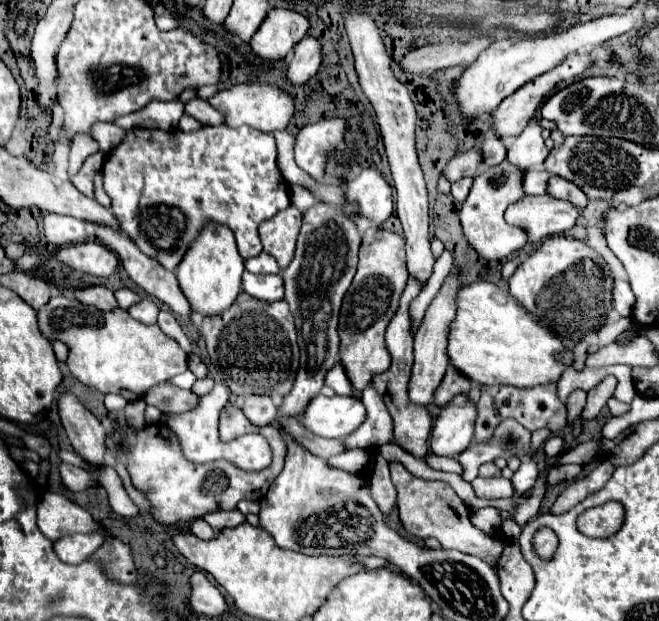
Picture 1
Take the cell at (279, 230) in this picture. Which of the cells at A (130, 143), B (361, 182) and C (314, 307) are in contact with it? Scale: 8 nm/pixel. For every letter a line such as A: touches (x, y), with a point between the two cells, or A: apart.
A: touches (268, 219)
B: apart
C: touches (295, 243)

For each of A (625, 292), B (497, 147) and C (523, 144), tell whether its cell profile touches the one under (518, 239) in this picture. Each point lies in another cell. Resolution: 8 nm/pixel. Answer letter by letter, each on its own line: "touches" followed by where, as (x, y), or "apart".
A: apart
B: touches (496, 164)
C: touches (513, 164)

